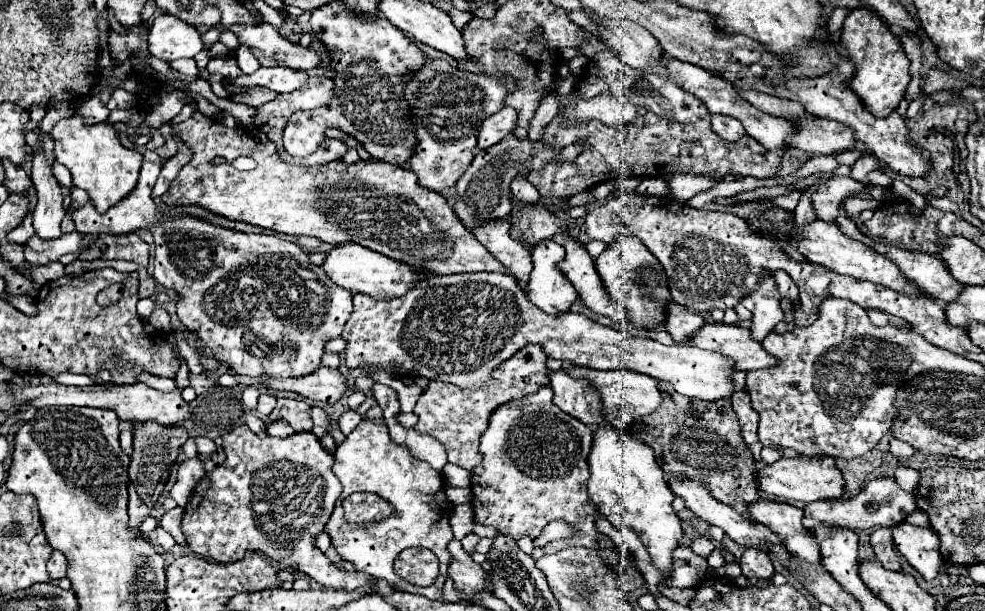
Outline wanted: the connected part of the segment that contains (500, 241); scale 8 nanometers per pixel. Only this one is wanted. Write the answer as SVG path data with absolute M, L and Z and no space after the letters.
M491 221L487 225L471 229L471 233L507 269L507 273L515 277L519 285L525 287L529 281L529 273L533 269L531 253L521 241L515 241L509 235L509 229L511 229L509 221Z

